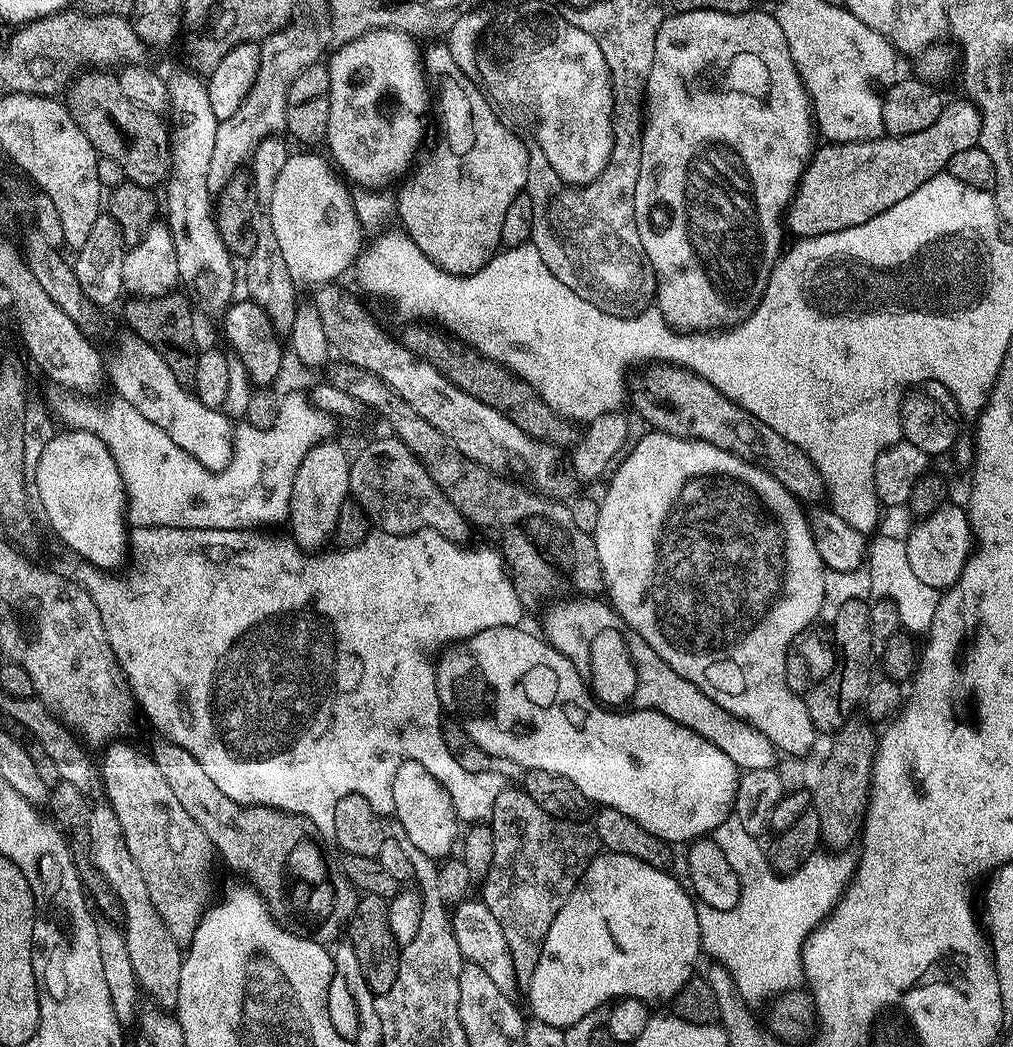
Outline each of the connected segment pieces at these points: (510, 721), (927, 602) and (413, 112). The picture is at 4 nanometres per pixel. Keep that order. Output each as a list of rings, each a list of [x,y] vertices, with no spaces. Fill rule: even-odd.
[[[498,626],[490,630],[482,630],[477,636],[472,636],[469,640],[455,645],[440,659],[442,659],[440,666],[436,672],[434,670],[434,683],[438,690],[441,709],[448,711],[449,708],[452,711],[449,713],[454,714],[455,719],[459,720],[460,725],[466,730],[466,734],[470,734],[470,738],[474,738],[474,742],[478,742],[478,746],[482,746],[482,750],[486,750],[486,754],[490,754],[494,758],[505,756],[510,763],[517,764],[520,770],[537,768],[566,778],[570,782],[574,782],[574,786],[578,786],[581,794],[593,805],[613,808],[626,814],[626,818],[638,822],[638,826],[642,826],[642,830],[667,840],[672,846],[677,846],[676,844],[682,843],[683,840],[695,842],[707,837],[724,819],[733,815],[738,769],[734,762],[730,762],[730,758],[726,758],[726,754],[722,754],[722,750],[718,750],[718,746],[706,742],[706,738],[702,738],[698,734],[694,734],[694,730],[666,718],[661,712],[645,708],[609,710],[607,707],[601,706],[596,697],[592,695],[588,685],[585,684],[584,679],[581,678],[580,671],[559,650],[552,647],[547,639],[540,637],[539,640],[534,633],[527,632],[524,626],[514,628]]]
[[[896,536],[871,537],[866,557],[867,573],[872,583],[873,593],[877,597],[886,599],[898,610],[900,626],[909,634],[927,633],[934,622],[934,614],[938,610],[941,593],[935,588],[926,586],[914,574],[914,566],[910,566],[910,558],[906,554],[906,543]]]
[[[376,28],[332,52],[328,69],[332,83],[332,121],[328,124],[326,145],[332,151],[335,167],[342,168],[349,181],[357,180],[360,188],[383,189],[391,185],[391,180],[409,171],[421,151],[424,115],[430,112],[430,89],[424,78],[421,51],[416,50],[412,40],[415,39],[409,33],[396,28]]]

